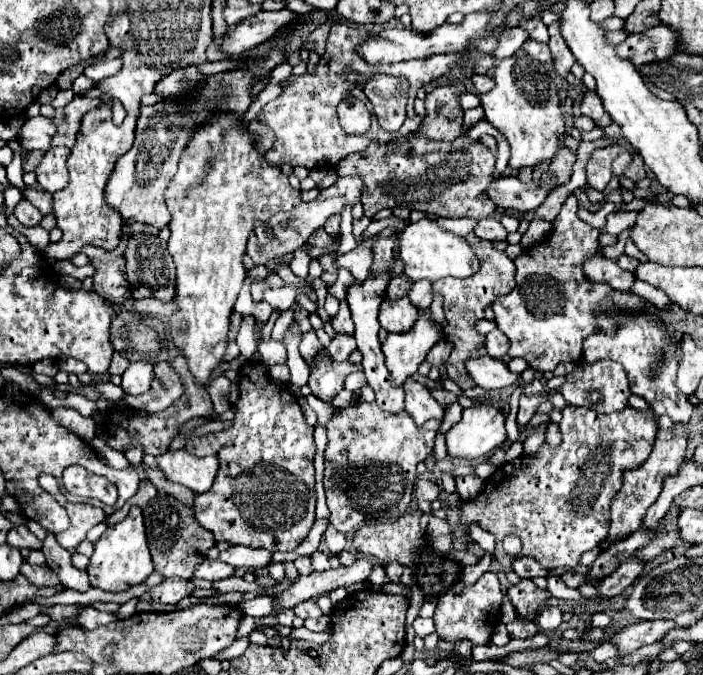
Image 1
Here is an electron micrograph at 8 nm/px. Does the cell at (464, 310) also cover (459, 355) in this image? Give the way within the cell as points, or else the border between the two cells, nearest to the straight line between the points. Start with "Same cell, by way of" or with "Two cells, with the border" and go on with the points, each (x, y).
Same cell, by way of (463, 348)

